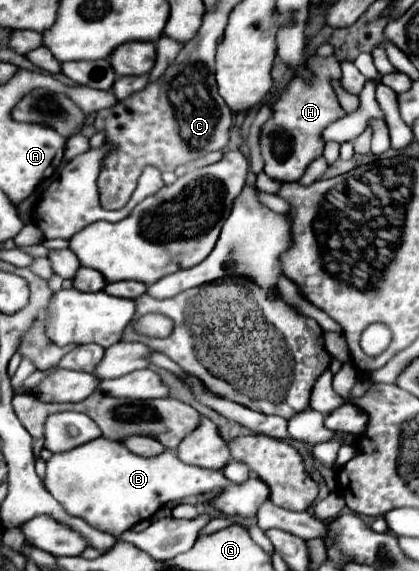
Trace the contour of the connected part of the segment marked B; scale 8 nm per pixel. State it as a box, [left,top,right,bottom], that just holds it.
[44,437,268,535]

